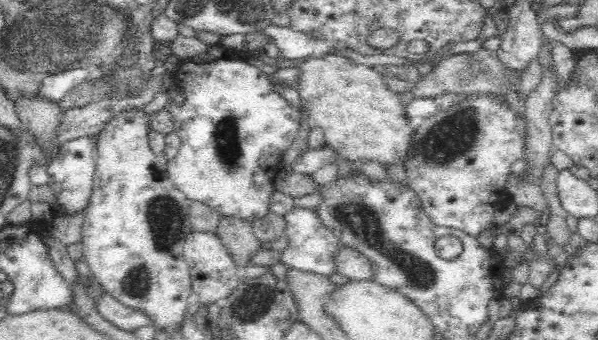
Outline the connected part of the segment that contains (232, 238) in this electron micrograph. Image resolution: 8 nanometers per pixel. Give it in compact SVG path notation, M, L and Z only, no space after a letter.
M221 216L215 234L232 256L238 269L248 266L252 262L252 256L261 249L254 236L251 223L239 218Z

